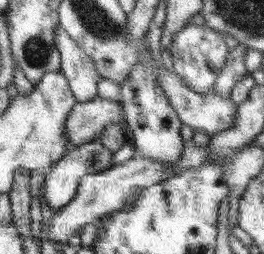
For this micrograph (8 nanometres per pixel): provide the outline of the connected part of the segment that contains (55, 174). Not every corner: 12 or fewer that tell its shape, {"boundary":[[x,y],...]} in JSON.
{"boundary":[[99,140],[75,146],[45,175],[57,212],[85,175],[107,171],[114,151]]}

